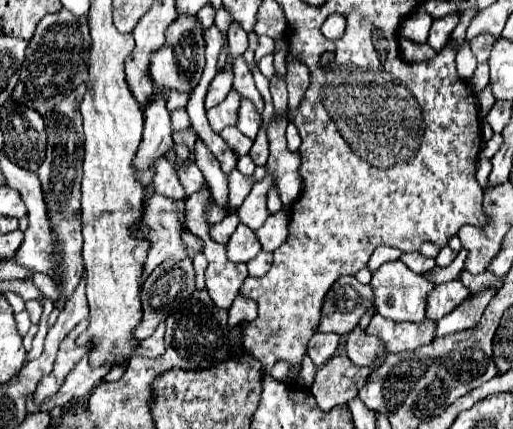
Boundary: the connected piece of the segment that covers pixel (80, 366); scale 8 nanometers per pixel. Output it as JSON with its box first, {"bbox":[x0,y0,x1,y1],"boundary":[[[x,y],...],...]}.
{"bbox":[27,357,109,413],"boundary":[[[81,357],[75,367],[71,369],[71,373],[67,375],[67,383],[49,399],[45,399],[45,403],[35,405],[33,395],[27,397],[27,413],[35,413],[35,411],[51,411],[53,407],[63,407],[67,405],[71,399],[83,399],[85,395],[91,393],[91,389],[109,373],[109,365],[99,365],[99,367],[91,367],[89,357]]]}

